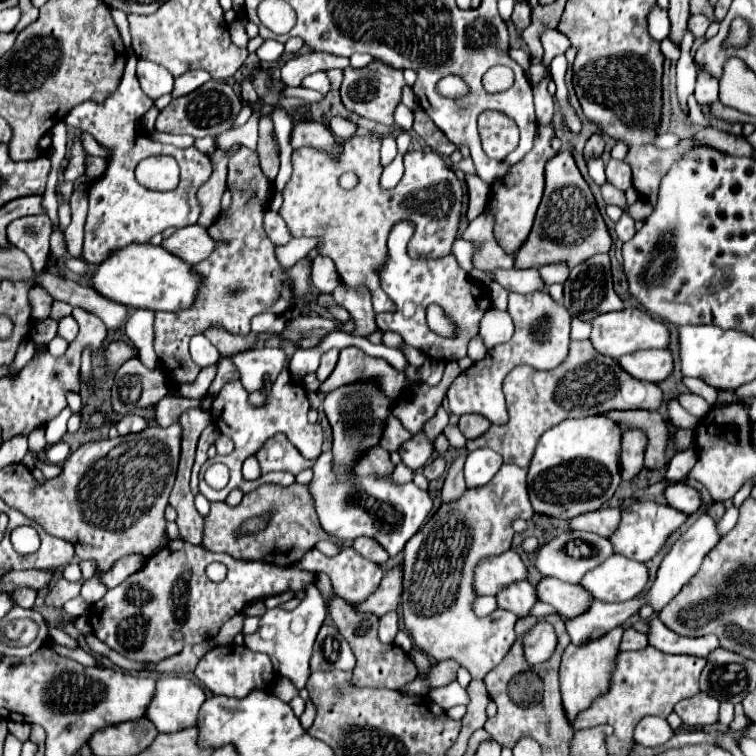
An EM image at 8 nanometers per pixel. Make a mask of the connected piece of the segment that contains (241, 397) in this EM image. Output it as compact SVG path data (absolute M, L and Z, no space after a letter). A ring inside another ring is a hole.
M284 369L284 371L280 373L280 377L274 381L272 389L274 389L274 397L270 397L264 407L256 409L256 407L252 407L252 405L248 403L248 393L244 391L242 383L240 383L240 381L232 381L232 383L228 383L228 385L222 387L222 391L220 391L218 397L216 397L216 401L212 403L212 417L214 417L216 425L218 425L220 429L222 429L222 425L224 425L224 427L226 427L226 429L224 429L224 435L228 435L232 441L236 441L236 445L234 445L234 451L230 454L223 457L216 455L214 459L208 459L208 461L202 465L202 469L200 469L200 493L202 493L208 501L224 501L234 487L240 487L244 493L252 491L252 487L258 487L260 481L252 483L252 481L246 481L246 479L242 477L242 465L247 457L254 455L254 453L262 447L262 443L264 443L268 437L272 437L272 435L276 435L276 433L286 433L288 439L300 449L300 453L302 453L306 459L316 459L316 457L322 453L322 427L320 427L320 425L312 425L312 423L308 423L308 419L306 419L306 413L308 413L310 405L308 405L304 387L302 387L300 383L294 383L292 377L290 377L290 373L288 373L288 369ZM216 461L218 461L218 463L224 463L224 465L230 469L230 483L228 483L222 491L216 491L216 489L212 489L208 483L204 483L206 467L210 467L210 465L216 463Z

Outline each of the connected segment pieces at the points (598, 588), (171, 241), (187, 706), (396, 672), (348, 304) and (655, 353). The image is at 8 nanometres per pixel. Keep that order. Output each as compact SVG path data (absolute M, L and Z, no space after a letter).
M612 555L600 567L588 571L580 585L584 585L600 601L626 601L636 597L648 583L646 563Z
M198 223L178 229L172 237L164 239L162 245L164 249L172 251L174 255L182 257L186 263L192 263L192 265L208 259L218 247L216 239L208 233L208 229Z
M160 677L156 681L156 695L146 711L146 717L160 733L184 731L196 727L198 713L206 693L200 685L184 677Z
M332 595L328 599L328 613L332 617L332 623L336 629L344 635L344 639L350 643L354 655L356 655L356 667L354 667L354 681L360 687L386 687L386 689L402 689L408 681L412 681L418 671L412 663L410 655L404 653L398 645L386 645L378 639L378 617L372 613L360 613L350 603L340 599L338 595Z
M342 283L334 289L332 297L336 299L336 303L340 307L344 307L352 319L354 319L354 337L368 337L370 333L374 333L376 327L376 313L372 311L372 301L368 291L364 291L364 287L360 287L358 291L348 291L348 287L344 287Z
M644 349L636 353L622 355L618 363L634 379L660 383L674 373L674 357L670 349Z

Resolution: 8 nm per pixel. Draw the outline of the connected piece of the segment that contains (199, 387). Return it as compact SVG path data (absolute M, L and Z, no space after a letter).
M216 365L202 367L200 373L198 373L198 377L194 379L194 383L188 383L188 387L182 387L180 391L172 391L172 389L170 389L170 393L176 393L176 395L192 395L192 397L202 399L202 397L206 397L208 387L212 385L212 381L214 381L214 377L216 377L216 371L218 371Z

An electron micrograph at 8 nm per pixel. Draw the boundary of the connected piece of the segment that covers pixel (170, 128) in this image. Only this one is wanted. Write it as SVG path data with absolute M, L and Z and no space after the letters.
M212 79L212 81L204 83L204 87L198 87L196 91L180 97L180 99L172 99L170 105L160 111L160 115L156 119L156 131L172 133L172 135L188 133L192 137L218 135L222 131L228 131L234 125L240 109L242 109L242 101L234 93L234 89L224 81Z

